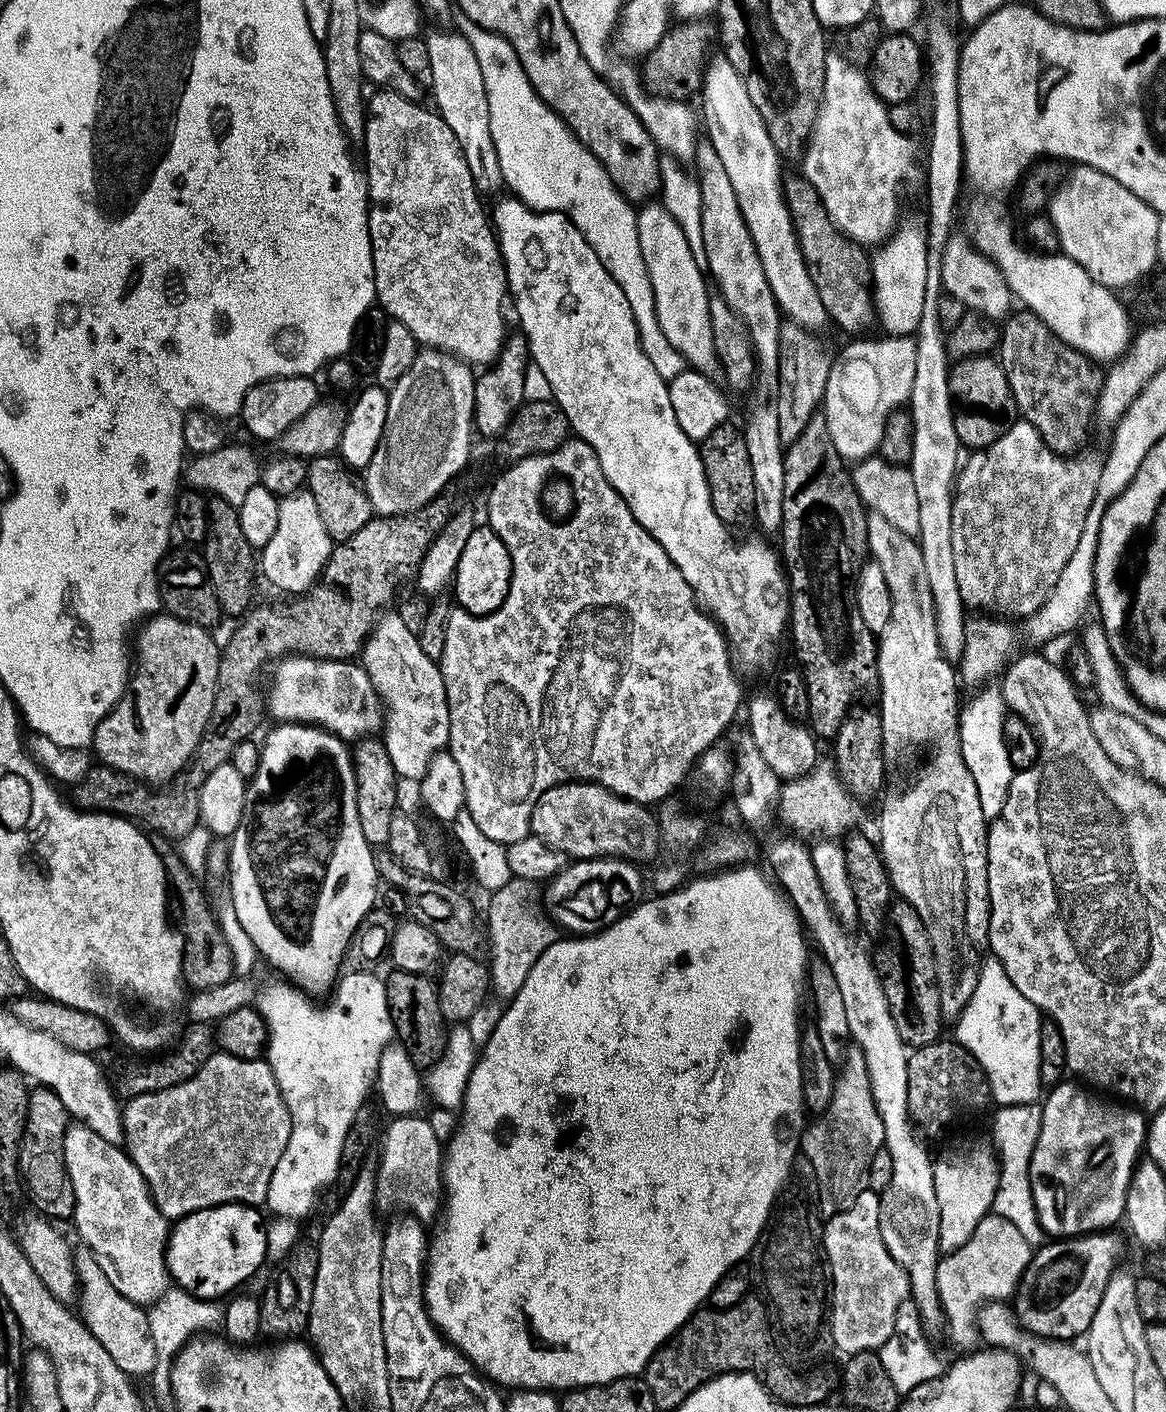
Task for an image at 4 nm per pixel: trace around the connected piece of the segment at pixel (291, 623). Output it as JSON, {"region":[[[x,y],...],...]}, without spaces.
{"region":[[[430,503],[406,516],[370,519],[352,538],[337,543],[332,557],[311,590],[297,595],[289,604],[249,611],[239,621],[236,633],[223,645],[218,666],[218,686],[214,710],[192,763],[167,786],[149,786],[107,766],[93,767],[84,783],[75,789],[75,803],[89,812],[115,813],[139,822],[149,833],[157,832],[179,842],[200,824],[200,787],[218,766],[229,763],[238,742],[257,734],[260,719],[266,716],[266,700],[256,687],[260,671],[289,654],[312,656],[315,660],[355,661],[382,613],[389,607],[396,584],[415,577],[426,550],[439,532],[444,531],[446,512]]]}

